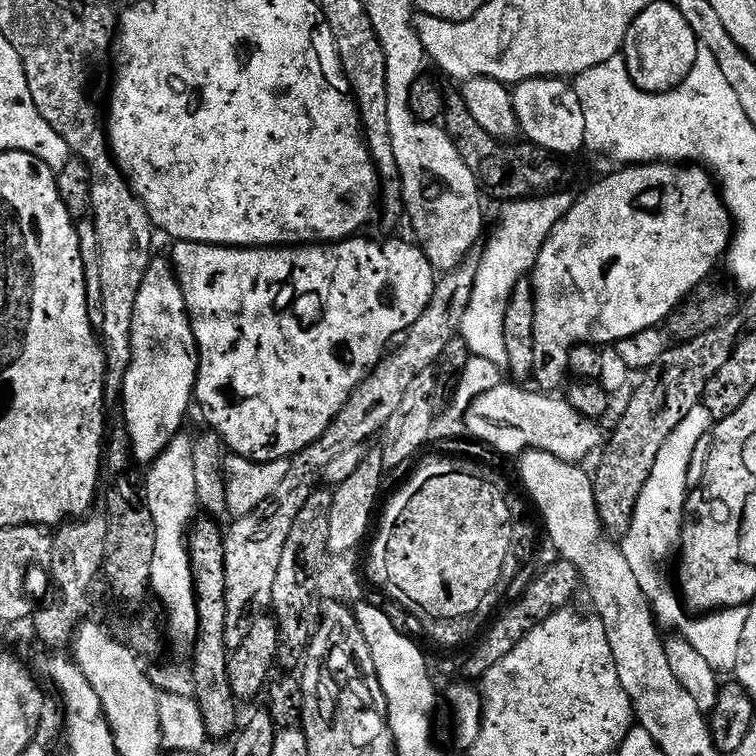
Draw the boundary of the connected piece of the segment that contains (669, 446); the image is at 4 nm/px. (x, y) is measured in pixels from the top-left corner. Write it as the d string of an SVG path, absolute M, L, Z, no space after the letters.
M703 402L694 406L694 410L674 428L674 432L663 443L650 478L638 495L629 532L619 541L619 545L622 554L626 554L630 570L634 570L634 575L638 577L642 594L646 594L649 604L652 605L657 621L661 625L669 624L670 627L677 628L675 631L678 636L694 646L717 674L732 674L738 666L738 646L742 642L742 630L746 626L747 607L721 608L707 614L689 614L674 588L672 593L672 588L660 569L667 562L668 555L671 552L673 555L679 549L680 533L684 527L684 505L688 503L690 491L688 475L692 472L692 459L696 456L696 447L700 440L707 441L713 428L712 415Z

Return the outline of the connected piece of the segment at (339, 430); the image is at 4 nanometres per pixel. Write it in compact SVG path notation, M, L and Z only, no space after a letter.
M469 258L463 260L457 268L451 268L437 279L434 294L430 298L426 310L422 310L422 318L418 318L418 322L414 322L414 326L408 329L403 337L404 345L401 348L393 347L384 359L369 372L366 379L353 390L346 406L342 406L342 410L338 410L338 414L332 419L330 426L326 426L322 438L310 442L310 446L306 446L300 453L288 460L286 479L278 485L278 490L274 490L274 494L270 494L270 498L266 498L266 502L262 502L262 506L258 506L250 514L231 521L232 529L227 529L224 537L224 565L226 566L226 630L224 633L226 634L226 646L230 650L242 646L242 641L246 639L246 633L249 632L252 625L253 617L270 609L271 591L274 578L277 577L282 548L286 543L286 538L289 537L294 518L301 513L302 508L306 506L307 499L321 483L326 466L330 466L334 462L334 458L346 454L346 450L354 450L367 445L366 442L371 436L379 437L387 422L393 417L395 410L406 397L406 392L413 385L414 378L418 378L418 374L429 371L433 367L431 364L451 346L452 339L457 339L460 323L463 315L466 314L466 306L470 306L470 294L474 294L474 278L479 265L479 259Z

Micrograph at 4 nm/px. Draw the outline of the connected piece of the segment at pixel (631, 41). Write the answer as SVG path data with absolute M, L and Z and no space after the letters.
M654 2L634 18L634 22L628 27L628 33L624 39L622 55L628 67L628 76L644 92L669 92L671 88L676 88L690 74L694 66L696 57L701 55L702 49L697 41L694 30L690 30L690 22L682 18L682 14L677 10L675 3L660 4Z

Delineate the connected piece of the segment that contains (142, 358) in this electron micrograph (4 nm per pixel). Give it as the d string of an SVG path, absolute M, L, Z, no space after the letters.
M154 258L148 264L142 284L138 290L138 300L134 302L133 360L126 374L122 393L122 407L126 430L132 443L132 459L140 466L151 466L170 446L175 436L181 435L188 407L193 407L196 391L196 376L200 373L200 352L196 349L196 339L192 324L188 320L188 307L184 301L184 291L176 280L176 273L167 259Z

